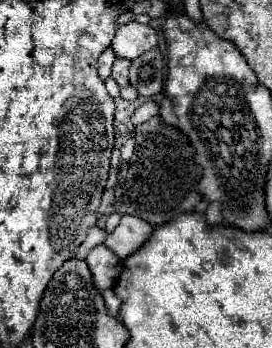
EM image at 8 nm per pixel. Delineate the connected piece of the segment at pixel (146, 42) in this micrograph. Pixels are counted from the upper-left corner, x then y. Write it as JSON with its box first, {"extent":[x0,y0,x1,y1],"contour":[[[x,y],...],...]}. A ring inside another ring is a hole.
{"extent":[110,23,158,61],"contour":[[[126,23],[116,29],[110,49],[114,51],[116,57],[132,61],[142,53],[154,49],[156,45],[158,45],[158,33],[152,27],[140,23]]]}

